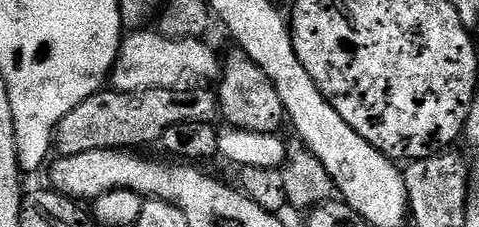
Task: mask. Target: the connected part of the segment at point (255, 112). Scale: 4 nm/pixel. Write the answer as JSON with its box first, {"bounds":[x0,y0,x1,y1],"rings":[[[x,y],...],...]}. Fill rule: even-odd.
{"bounds":[215,48,287,134],"rings":[[[233,48],[229,55],[224,55],[221,73],[219,75],[219,83],[221,87],[216,87],[215,93],[219,103],[220,117],[225,117],[230,127],[235,130],[246,130],[247,132],[259,132],[260,134],[277,134],[281,125],[286,125],[287,115],[283,104],[279,100],[279,92],[275,92],[275,84],[271,84],[271,80],[267,80],[267,72],[263,72],[263,68],[259,68],[259,64],[255,64],[251,60],[251,56],[247,56],[239,48]]]}

